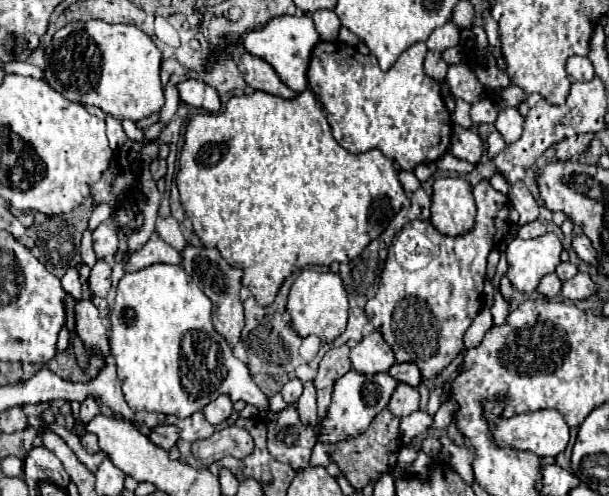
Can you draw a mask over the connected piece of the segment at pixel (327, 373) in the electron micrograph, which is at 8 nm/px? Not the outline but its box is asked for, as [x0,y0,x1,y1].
[314,344,352,434]

